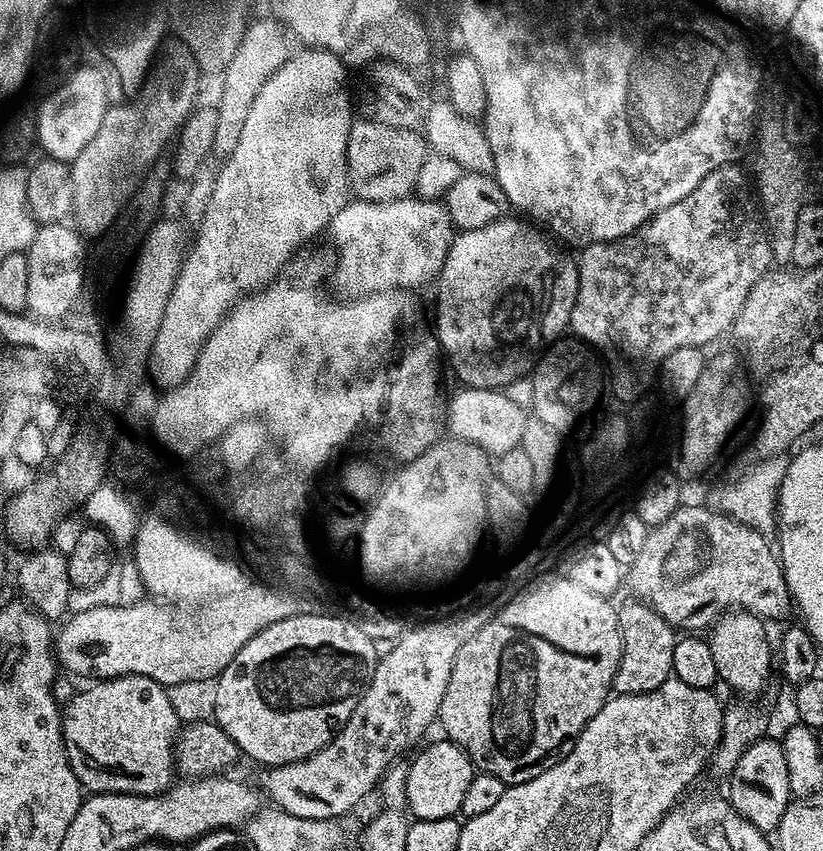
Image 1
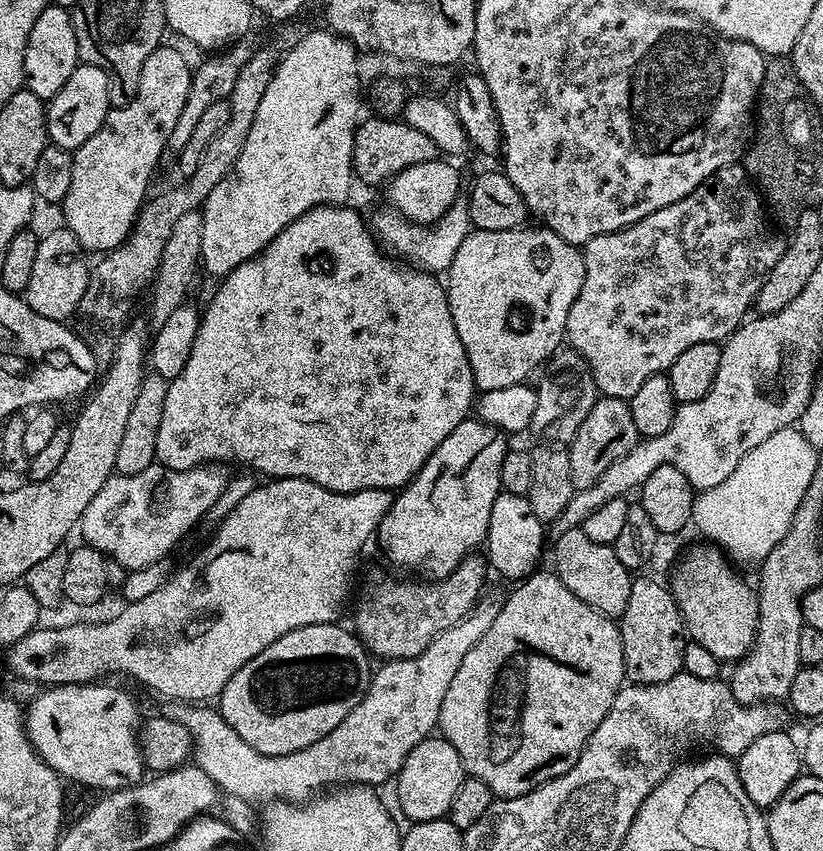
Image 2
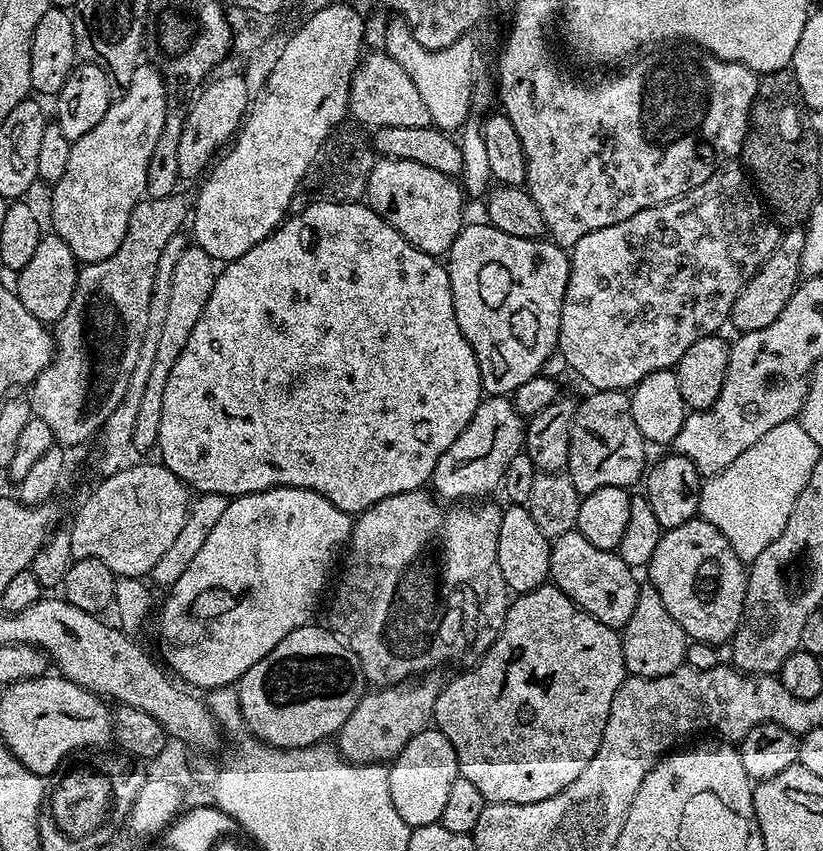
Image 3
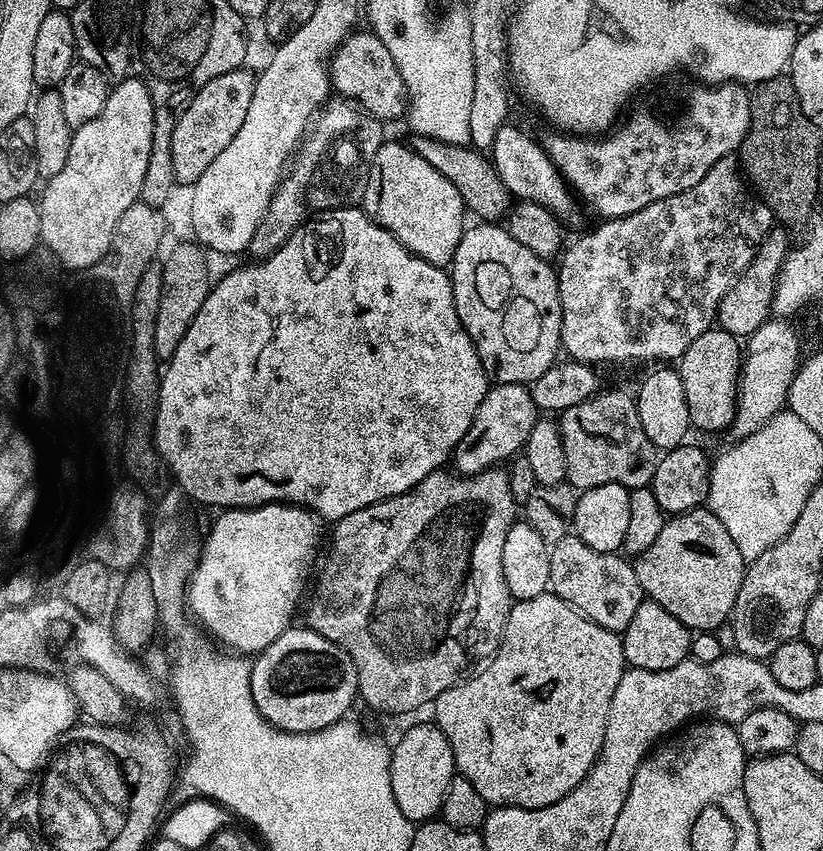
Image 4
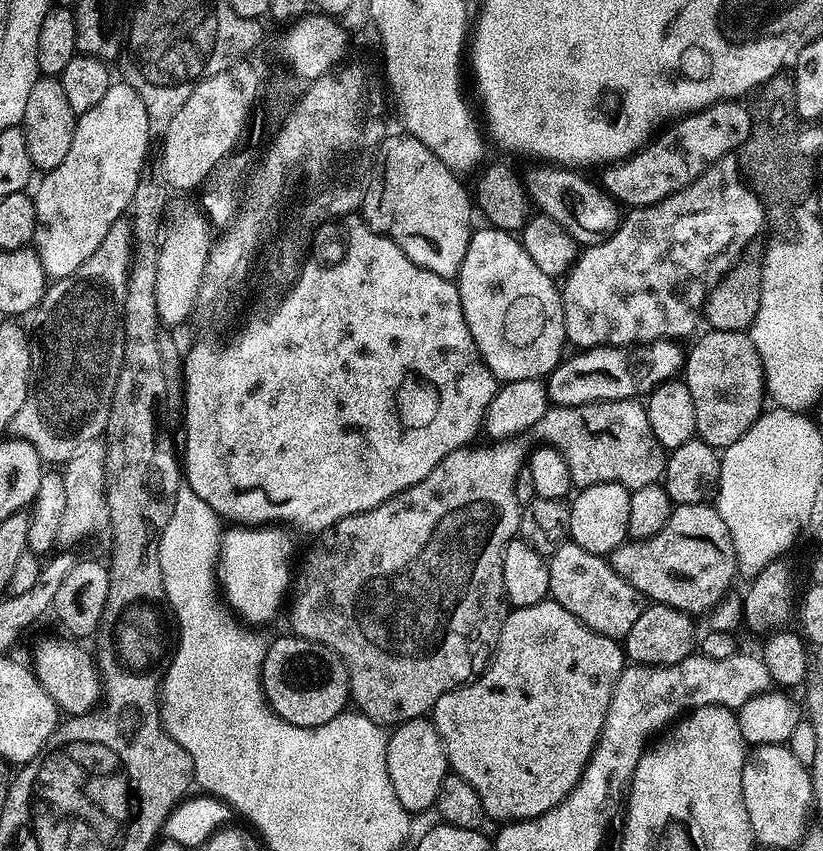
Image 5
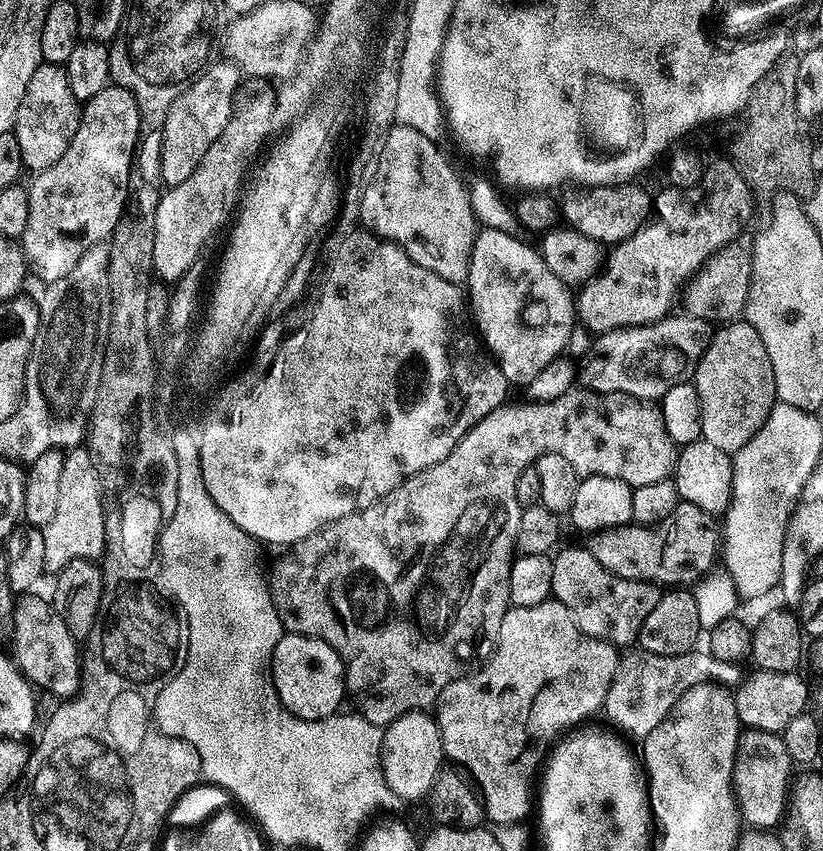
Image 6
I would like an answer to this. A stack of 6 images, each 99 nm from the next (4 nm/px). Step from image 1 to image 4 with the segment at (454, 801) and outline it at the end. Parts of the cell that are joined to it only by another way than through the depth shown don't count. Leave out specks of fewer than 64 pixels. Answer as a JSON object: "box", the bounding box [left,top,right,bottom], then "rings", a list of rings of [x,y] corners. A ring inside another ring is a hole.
{"box":[390,723,456,822],"rings":[[[435,723],[416,724],[408,728],[400,736],[397,744],[391,745],[392,761],[390,762],[390,786],[394,790],[394,802],[398,802],[398,810],[413,822],[427,822],[437,815],[442,806],[442,794],[446,794],[446,786],[450,786],[456,772],[456,763],[452,757],[452,747]]]}

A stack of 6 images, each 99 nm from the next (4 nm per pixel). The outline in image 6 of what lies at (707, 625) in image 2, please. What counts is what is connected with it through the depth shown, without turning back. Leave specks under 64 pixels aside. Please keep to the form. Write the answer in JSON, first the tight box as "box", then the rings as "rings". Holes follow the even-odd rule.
{"box":[586,502,718,586],"rings":[[[681,502],[670,518],[657,524],[623,524],[591,533],[586,549],[618,578],[646,580],[657,586],[690,586],[713,569],[715,560],[717,563],[718,532],[712,529],[712,520],[698,506]]]}

